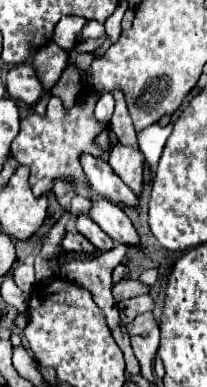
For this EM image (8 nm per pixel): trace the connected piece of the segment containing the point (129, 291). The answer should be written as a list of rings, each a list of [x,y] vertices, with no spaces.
[[[124,280],[112,284],[112,294],[116,302],[146,294],[150,286],[143,285],[139,280]]]

